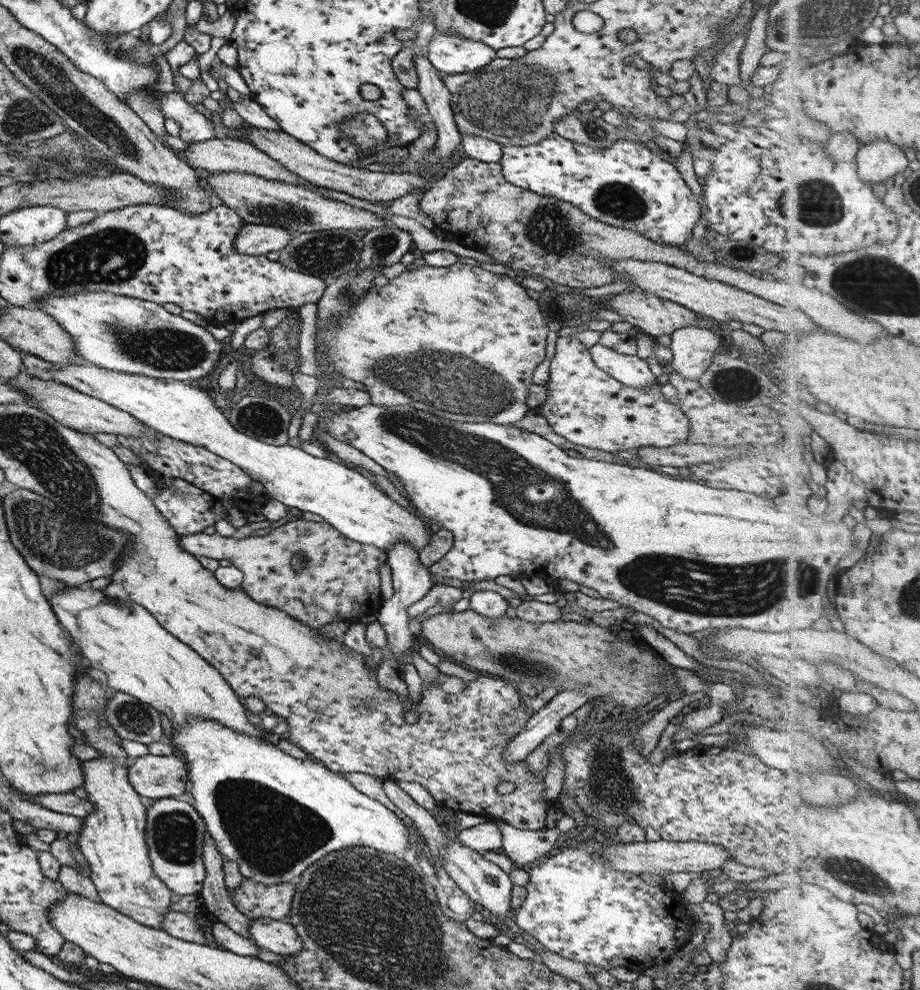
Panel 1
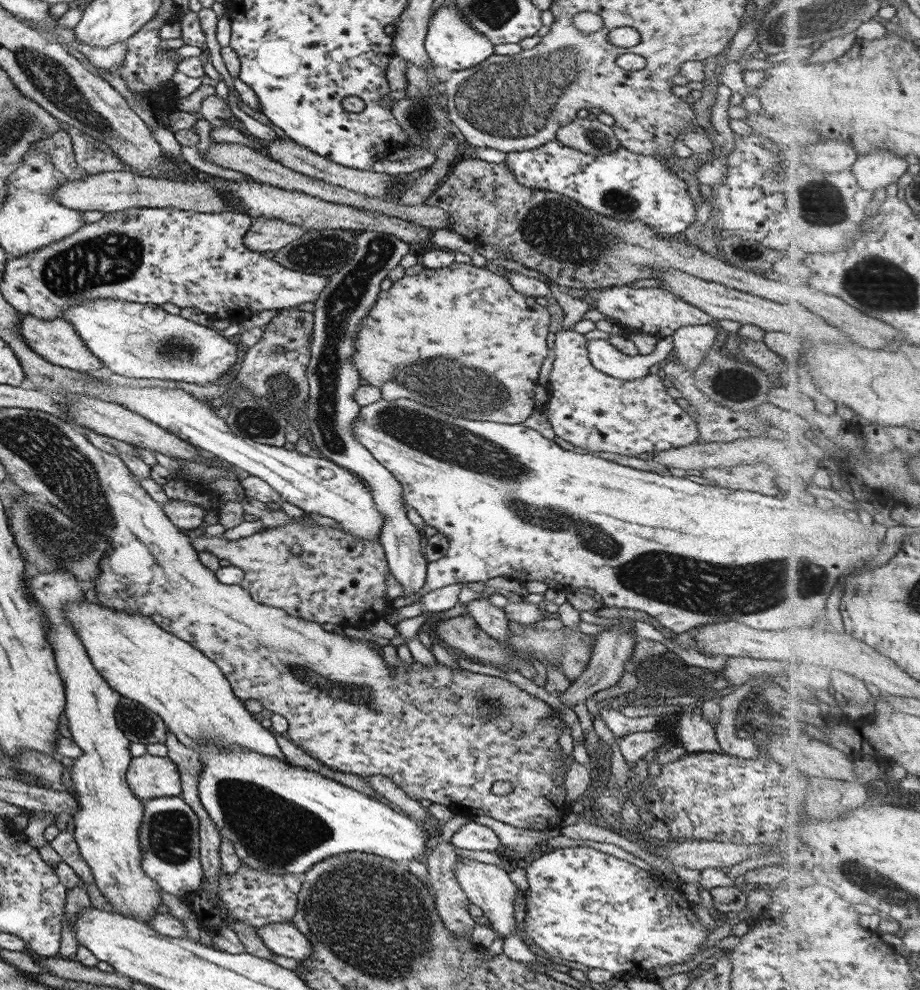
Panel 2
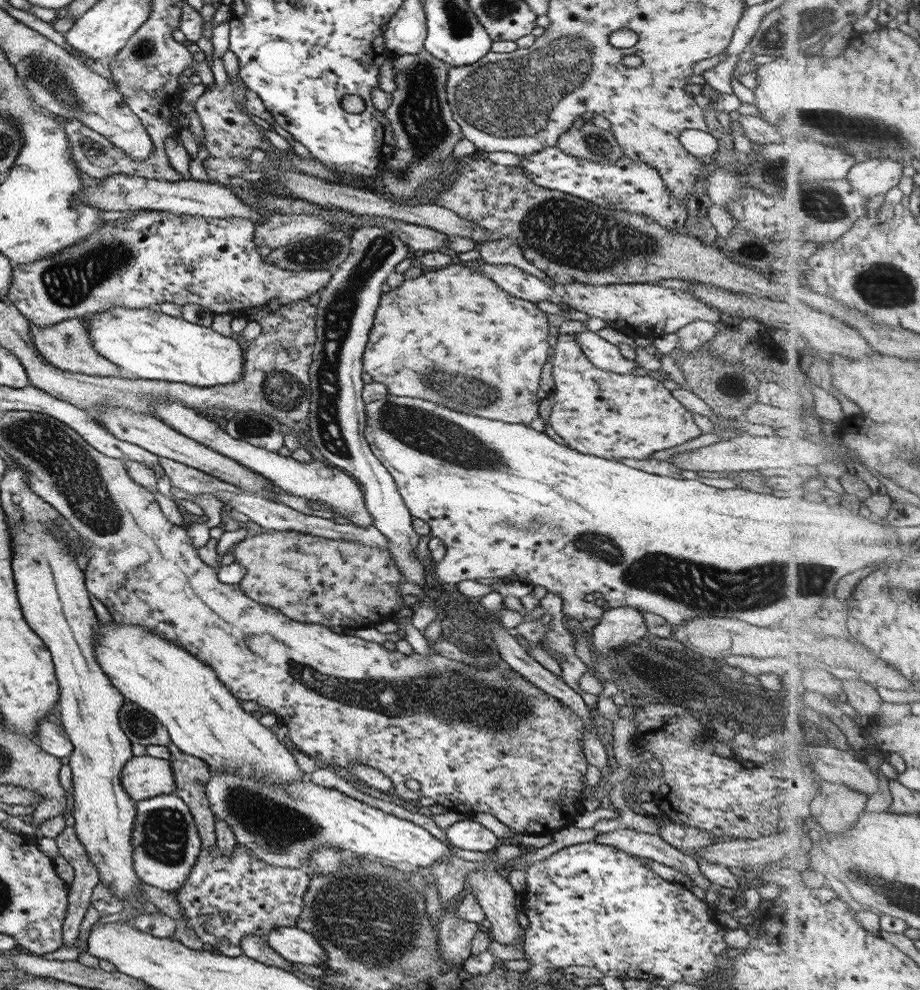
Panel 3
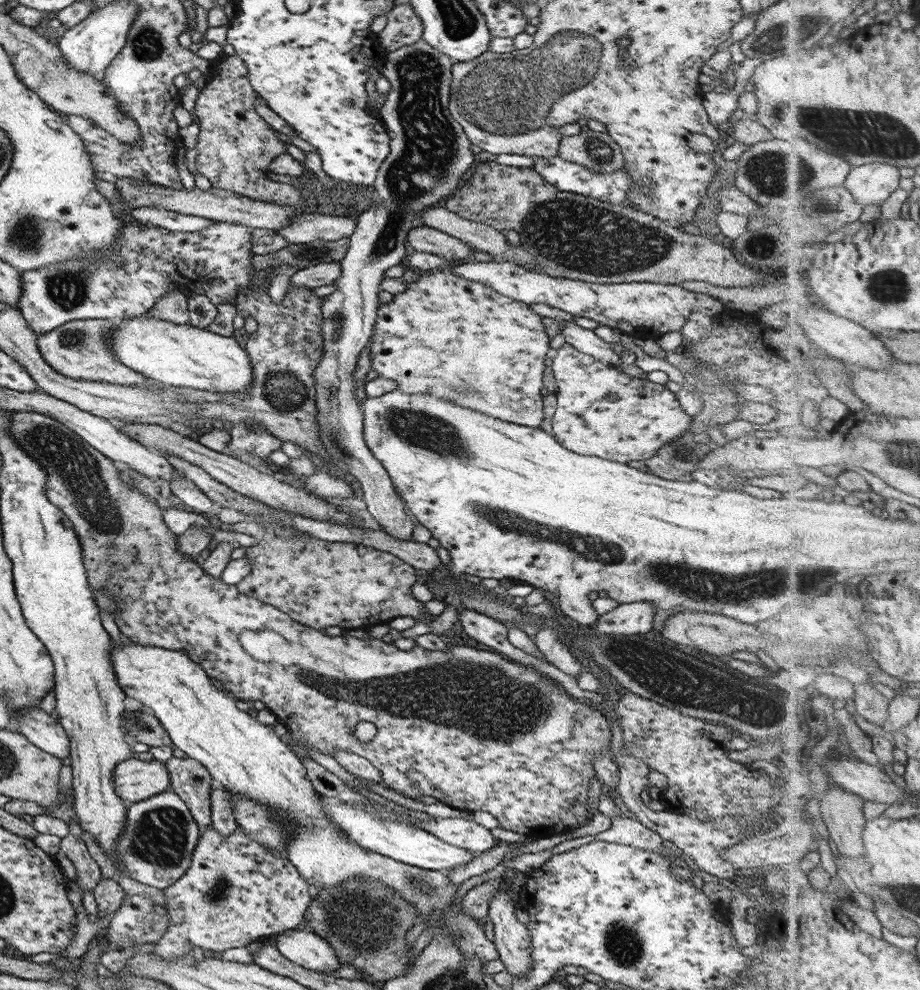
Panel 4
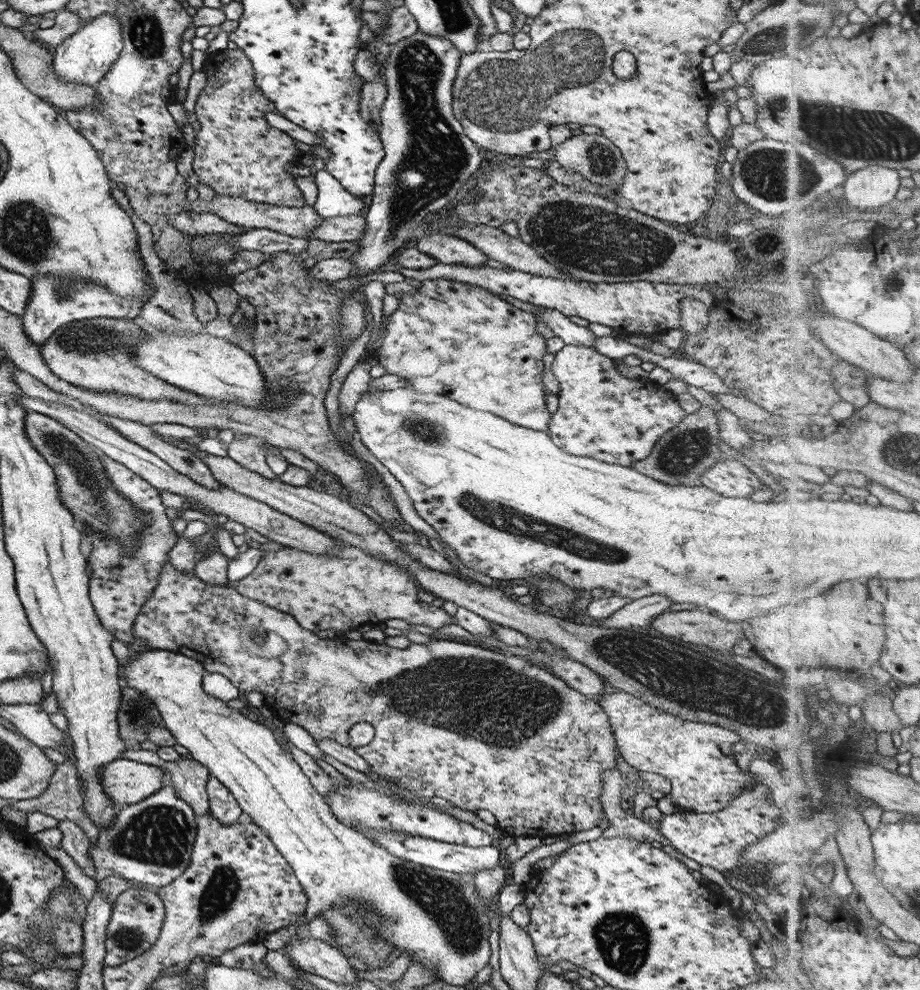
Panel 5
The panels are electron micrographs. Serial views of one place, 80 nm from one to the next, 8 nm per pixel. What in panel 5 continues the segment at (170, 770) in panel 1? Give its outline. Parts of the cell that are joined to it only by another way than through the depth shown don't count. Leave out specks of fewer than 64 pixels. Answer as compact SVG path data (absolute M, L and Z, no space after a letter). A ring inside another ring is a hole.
M117 758L101 766L99 784L106 797L117 807L132 805L151 796L163 783L161 768Z

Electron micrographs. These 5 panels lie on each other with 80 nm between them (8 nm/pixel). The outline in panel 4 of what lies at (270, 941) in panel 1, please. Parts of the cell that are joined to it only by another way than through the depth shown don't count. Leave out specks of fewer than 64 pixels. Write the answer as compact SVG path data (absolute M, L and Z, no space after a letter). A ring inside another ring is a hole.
M283 930L275 935L275 948L296 966L317 973L336 971L340 960L322 938L309 930Z

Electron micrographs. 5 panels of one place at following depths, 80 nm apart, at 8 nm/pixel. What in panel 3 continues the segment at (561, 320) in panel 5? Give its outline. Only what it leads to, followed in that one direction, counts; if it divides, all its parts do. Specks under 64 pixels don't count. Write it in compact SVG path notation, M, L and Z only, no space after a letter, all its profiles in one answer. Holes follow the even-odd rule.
M577 332L573 333L572 337L579 345L581 353L595 368L610 373L631 374L631 370L639 366L635 363L635 360L627 361L627 359L623 358L614 344L605 341L594 332Z

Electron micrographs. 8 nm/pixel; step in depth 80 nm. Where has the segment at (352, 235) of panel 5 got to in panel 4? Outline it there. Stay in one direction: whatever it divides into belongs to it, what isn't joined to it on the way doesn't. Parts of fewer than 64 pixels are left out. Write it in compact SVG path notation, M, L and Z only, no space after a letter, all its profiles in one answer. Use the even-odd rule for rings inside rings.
M301 214L289 221L287 227L273 231L279 234L287 244L305 243L313 240L335 241L349 238L355 229L356 220L354 217Z

